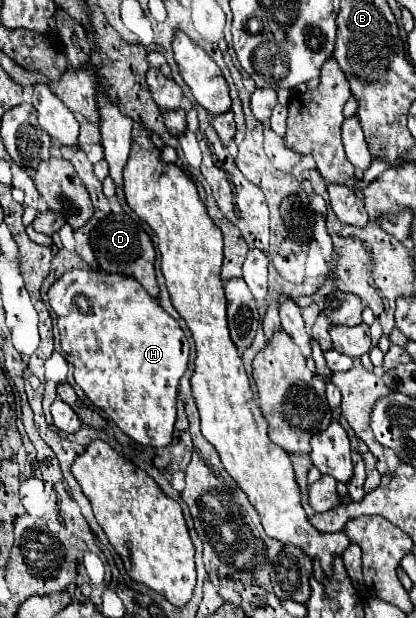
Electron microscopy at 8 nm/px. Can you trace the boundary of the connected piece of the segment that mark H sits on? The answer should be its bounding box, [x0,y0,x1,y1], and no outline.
[47,271,189,447]

